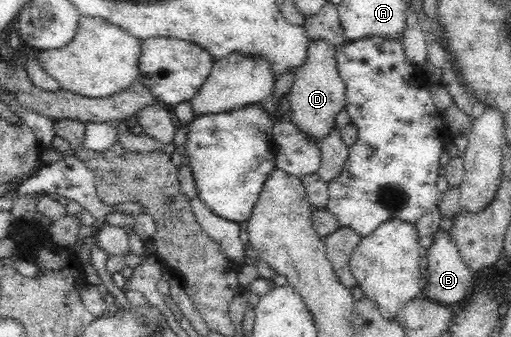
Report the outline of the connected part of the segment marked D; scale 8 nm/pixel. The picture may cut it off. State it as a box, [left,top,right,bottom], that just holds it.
[289,39,346,140]

